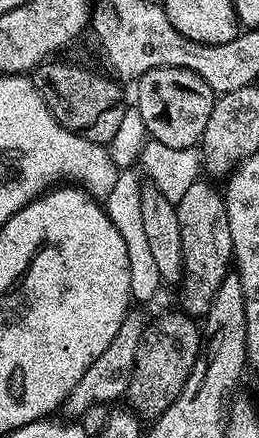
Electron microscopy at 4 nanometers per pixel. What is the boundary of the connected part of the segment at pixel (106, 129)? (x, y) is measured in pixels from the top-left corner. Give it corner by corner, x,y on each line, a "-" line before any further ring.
47,61
35,67
32,78
36,89
44,97
48,109
56,117
56,121
60,121
64,129
88,141
109,144
128,108
128,103
122,100
122,91
118,88
121,86
105,74
97,75
94,71
76,67
72,63
54,62
58,61

